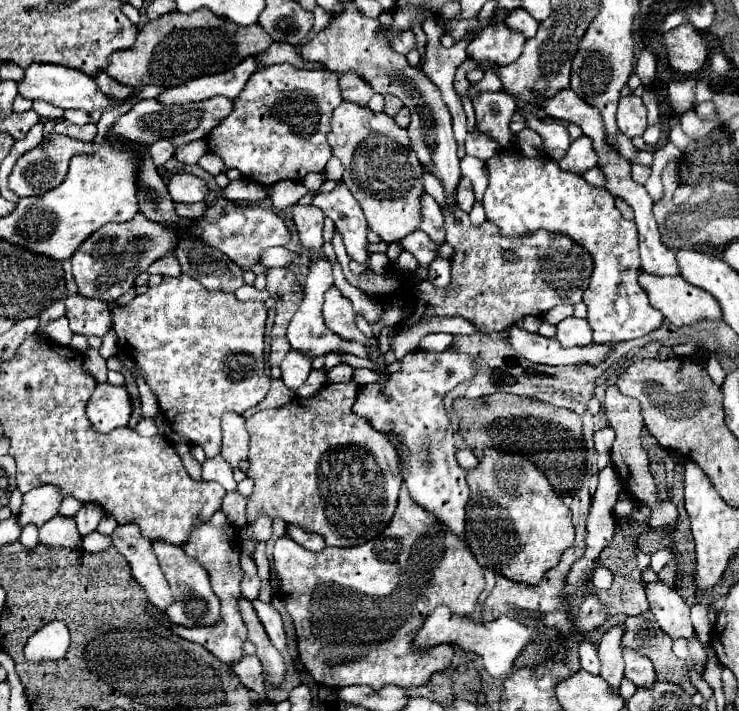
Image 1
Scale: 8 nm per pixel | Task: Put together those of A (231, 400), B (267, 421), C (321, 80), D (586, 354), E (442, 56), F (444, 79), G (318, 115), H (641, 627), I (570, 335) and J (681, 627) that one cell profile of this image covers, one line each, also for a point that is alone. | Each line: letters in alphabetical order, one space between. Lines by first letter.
A
B
C G
D
E F
H
I
J

